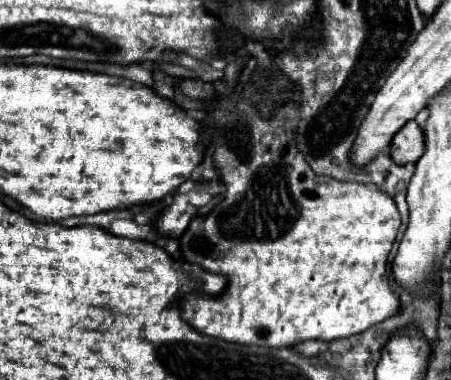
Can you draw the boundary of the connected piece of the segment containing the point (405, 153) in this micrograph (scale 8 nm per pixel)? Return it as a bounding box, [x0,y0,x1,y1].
[390,120,424,164]

